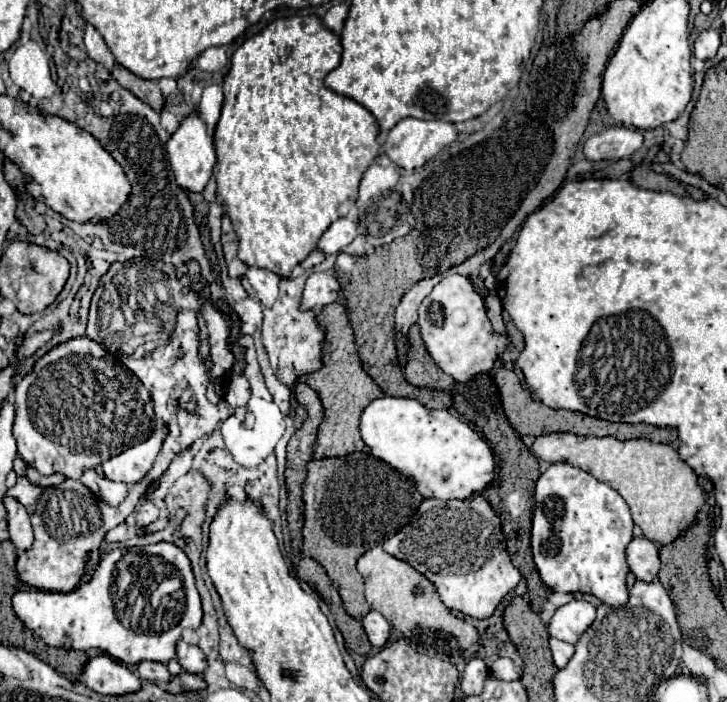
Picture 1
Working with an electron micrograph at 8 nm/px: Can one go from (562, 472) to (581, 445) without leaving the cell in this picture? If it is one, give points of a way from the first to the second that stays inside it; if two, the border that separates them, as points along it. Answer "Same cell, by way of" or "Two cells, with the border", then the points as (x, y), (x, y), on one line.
Two cells, with the border (551, 464), (567, 462), (571, 466), (586, 470), (595, 478), (601, 480), (601, 482), (609, 484), (616, 491)

